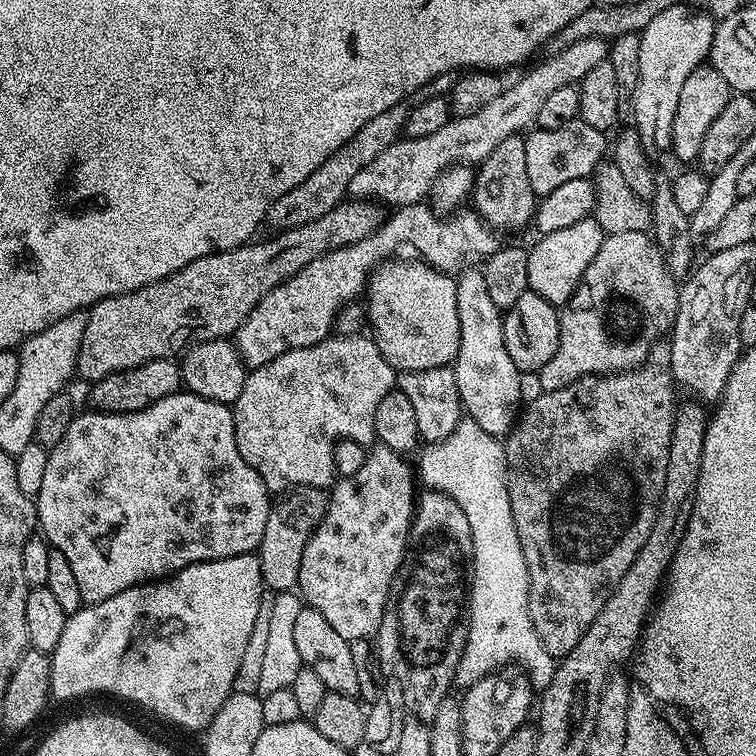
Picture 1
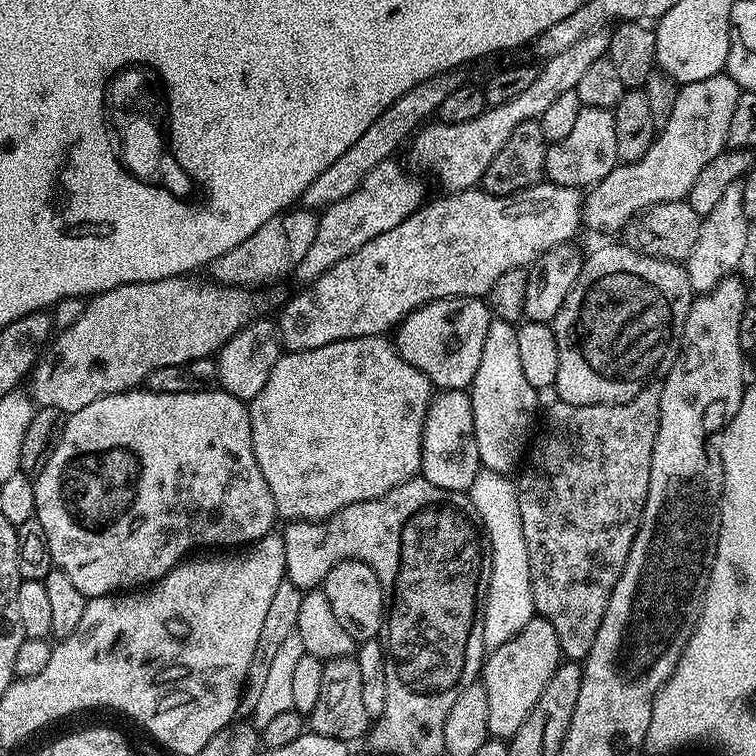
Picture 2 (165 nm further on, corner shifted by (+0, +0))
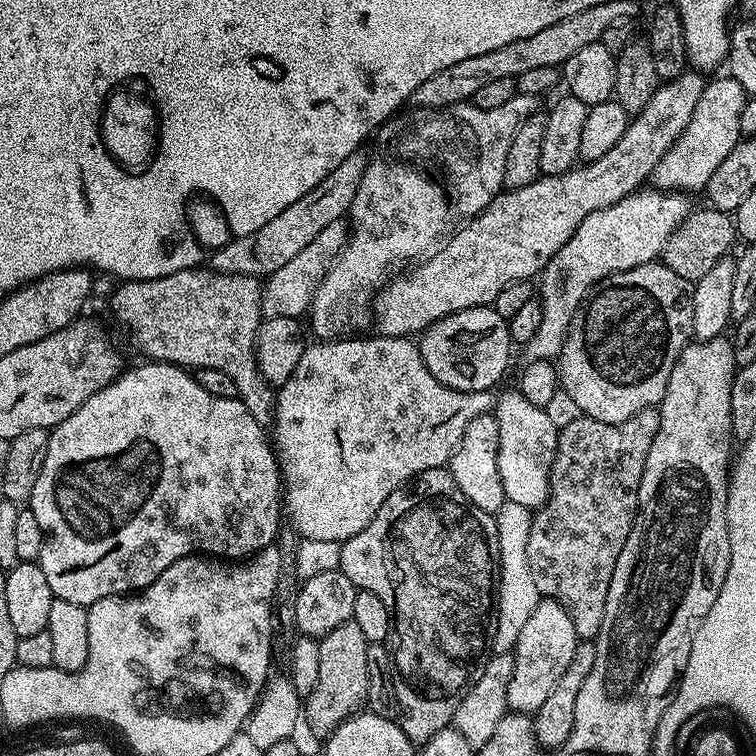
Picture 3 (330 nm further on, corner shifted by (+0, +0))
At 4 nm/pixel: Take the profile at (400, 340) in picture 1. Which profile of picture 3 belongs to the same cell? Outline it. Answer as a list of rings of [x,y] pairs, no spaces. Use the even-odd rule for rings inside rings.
[[[492,306],[451,312],[424,329],[418,343],[426,370],[430,370],[438,382],[459,392],[487,392],[495,389],[495,384],[508,372],[514,349],[508,321]]]

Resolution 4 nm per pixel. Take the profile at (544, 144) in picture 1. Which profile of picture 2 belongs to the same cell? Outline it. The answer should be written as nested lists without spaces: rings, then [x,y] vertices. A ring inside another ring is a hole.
[[[581,107],[578,119],[570,134],[561,140],[553,140],[546,150],[545,177],[558,186],[570,186],[587,190],[602,182],[610,170],[618,167],[618,141],[614,131],[614,114],[611,108]]]

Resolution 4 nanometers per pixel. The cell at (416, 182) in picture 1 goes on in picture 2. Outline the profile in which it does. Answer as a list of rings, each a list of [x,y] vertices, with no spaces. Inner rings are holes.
[[[392,158],[378,162],[378,166],[374,166],[374,170],[366,174],[366,178],[362,178],[358,190],[346,194],[346,198],[334,202],[319,213],[318,234],[314,234],[314,242],[310,242],[306,258],[302,258],[302,262],[296,267],[295,279],[300,279],[300,282],[317,280],[326,270],[330,270],[330,266],[342,262],[342,258],[366,246],[370,238],[378,238],[378,234],[394,230],[398,222],[419,210],[426,200],[424,184],[419,180],[421,177],[413,174],[407,167],[404,169],[402,165],[395,164],[396,162]]]

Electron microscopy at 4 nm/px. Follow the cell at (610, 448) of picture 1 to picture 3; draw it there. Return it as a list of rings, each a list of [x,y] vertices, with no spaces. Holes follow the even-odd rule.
[[[647,408],[634,414],[634,418],[617,424],[598,422],[581,414],[576,421],[559,429],[548,501],[535,509],[526,558],[530,558],[534,586],[538,586],[541,597],[557,600],[562,610],[570,614],[570,622],[574,622],[574,630],[580,640],[595,641],[596,635],[602,630],[602,614],[606,614],[610,578],[614,574],[618,554],[622,554],[622,546],[626,546],[626,538],[630,538],[630,530],[636,521],[642,470],[646,466],[646,454],[650,454],[650,446],[654,446],[659,425],[659,411]]]

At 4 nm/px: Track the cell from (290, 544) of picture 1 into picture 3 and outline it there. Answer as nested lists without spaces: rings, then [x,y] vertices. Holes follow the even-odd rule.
[[[447,467],[426,470],[420,476],[420,488],[416,488],[416,492],[424,492],[424,500],[420,500],[420,504],[416,504],[416,508],[412,508],[412,512],[402,512],[402,516],[388,516],[388,508],[390,508],[388,504],[392,502],[392,497],[386,498],[386,502],[382,502],[378,514],[374,514],[370,526],[366,526],[358,534],[354,534],[349,540],[341,543],[339,571],[344,572],[346,578],[350,578],[350,582],[354,582],[354,586],[358,590],[378,594],[378,598],[383,598],[394,588],[400,588],[400,652],[390,652],[392,670],[396,674],[396,693],[400,703],[398,723],[406,734],[406,738],[410,738],[413,744],[422,746],[427,740],[434,738],[434,734],[438,734],[451,725],[454,714],[458,710],[458,702],[462,702],[462,698],[466,698],[466,694],[472,689],[474,682],[478,678],[482,678],[482,670],[490,655],[490,625],[493,623],[496,611],[500,551],[498,550],[498,526],[495,515],[474,506],[470,502],[470,498],[466,498],[466,494],[462,494],[462,490],[458,490],[458,482],[454,482],[452,473]],[[432,506],[438,506],[448,512],[426,512],[426,508],[432,508]]]

